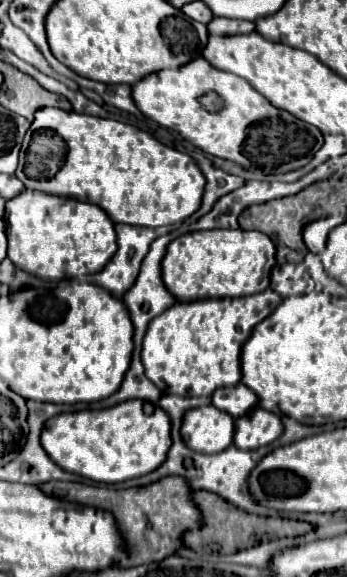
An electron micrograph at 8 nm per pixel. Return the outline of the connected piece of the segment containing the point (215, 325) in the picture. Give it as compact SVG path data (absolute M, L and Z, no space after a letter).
M273 289L237 299L179 301L157 315L143 339L145 375L163 391L181 397L211 397L215 389L241 381L241 347L255 325L281 303Z

